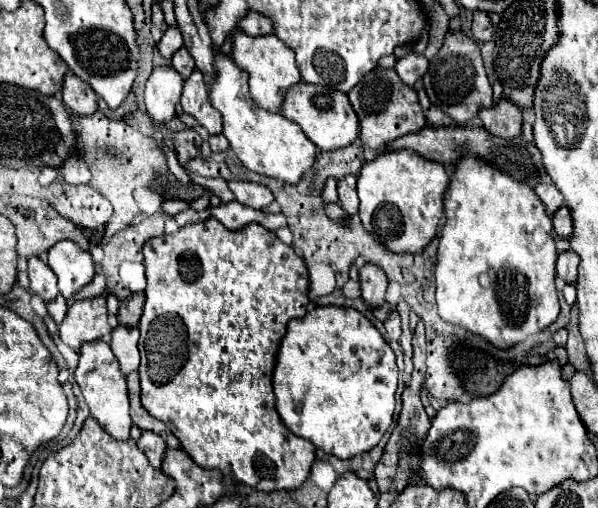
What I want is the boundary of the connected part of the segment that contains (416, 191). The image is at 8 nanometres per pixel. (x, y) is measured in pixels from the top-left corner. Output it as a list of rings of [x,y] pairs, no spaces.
[[[387,152],[387,154],[379,154],[375,160],[365,162],[361,166],[361,174],[357,178],[357,194],[359,194],[359,218],[363,228],[377,236],[379,242],[395,252],[395,254],[415,254],[421,252],[437,234],[439,222],[443,218],[443,194],[445,188],[449,184],[449,176],[445,172],[445,168],[441,168],[441,164],[433,164],[429,160],[425,160],[423,156],[417,156],[417,152]]]

